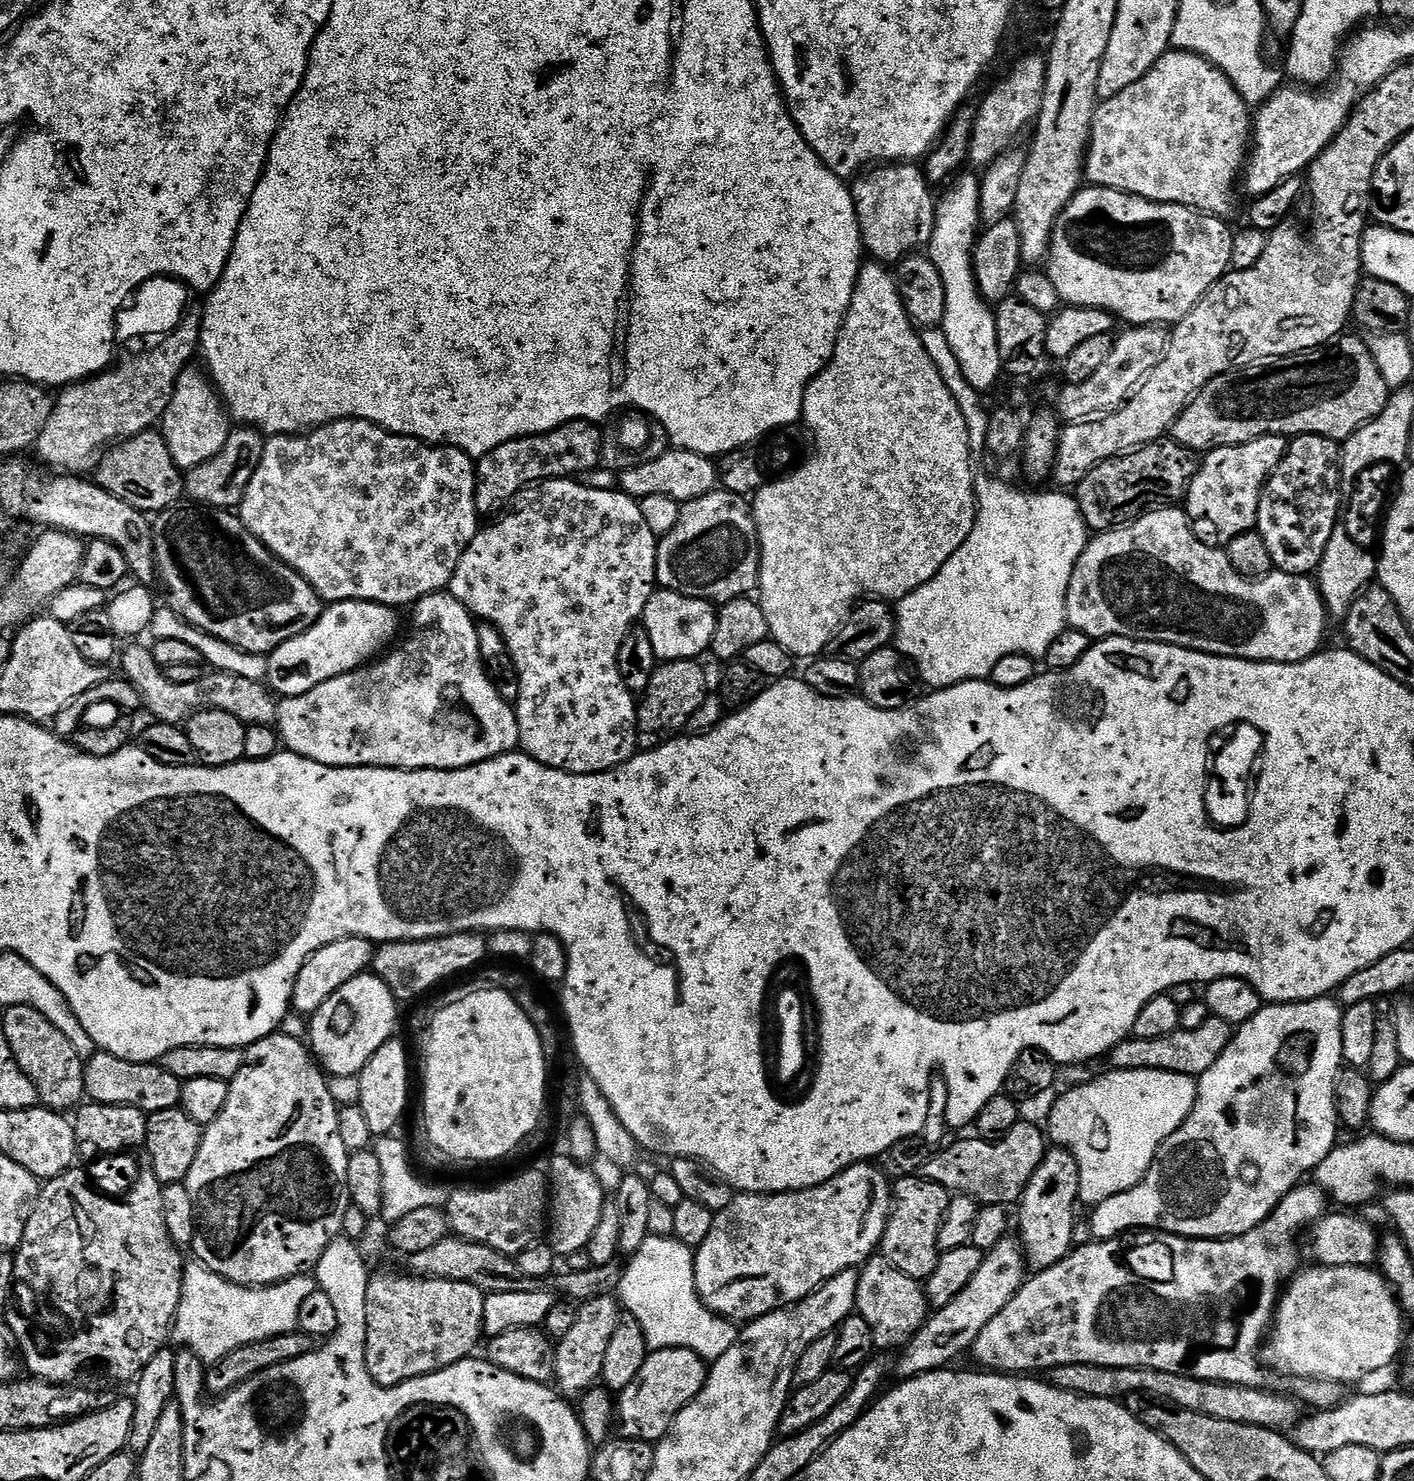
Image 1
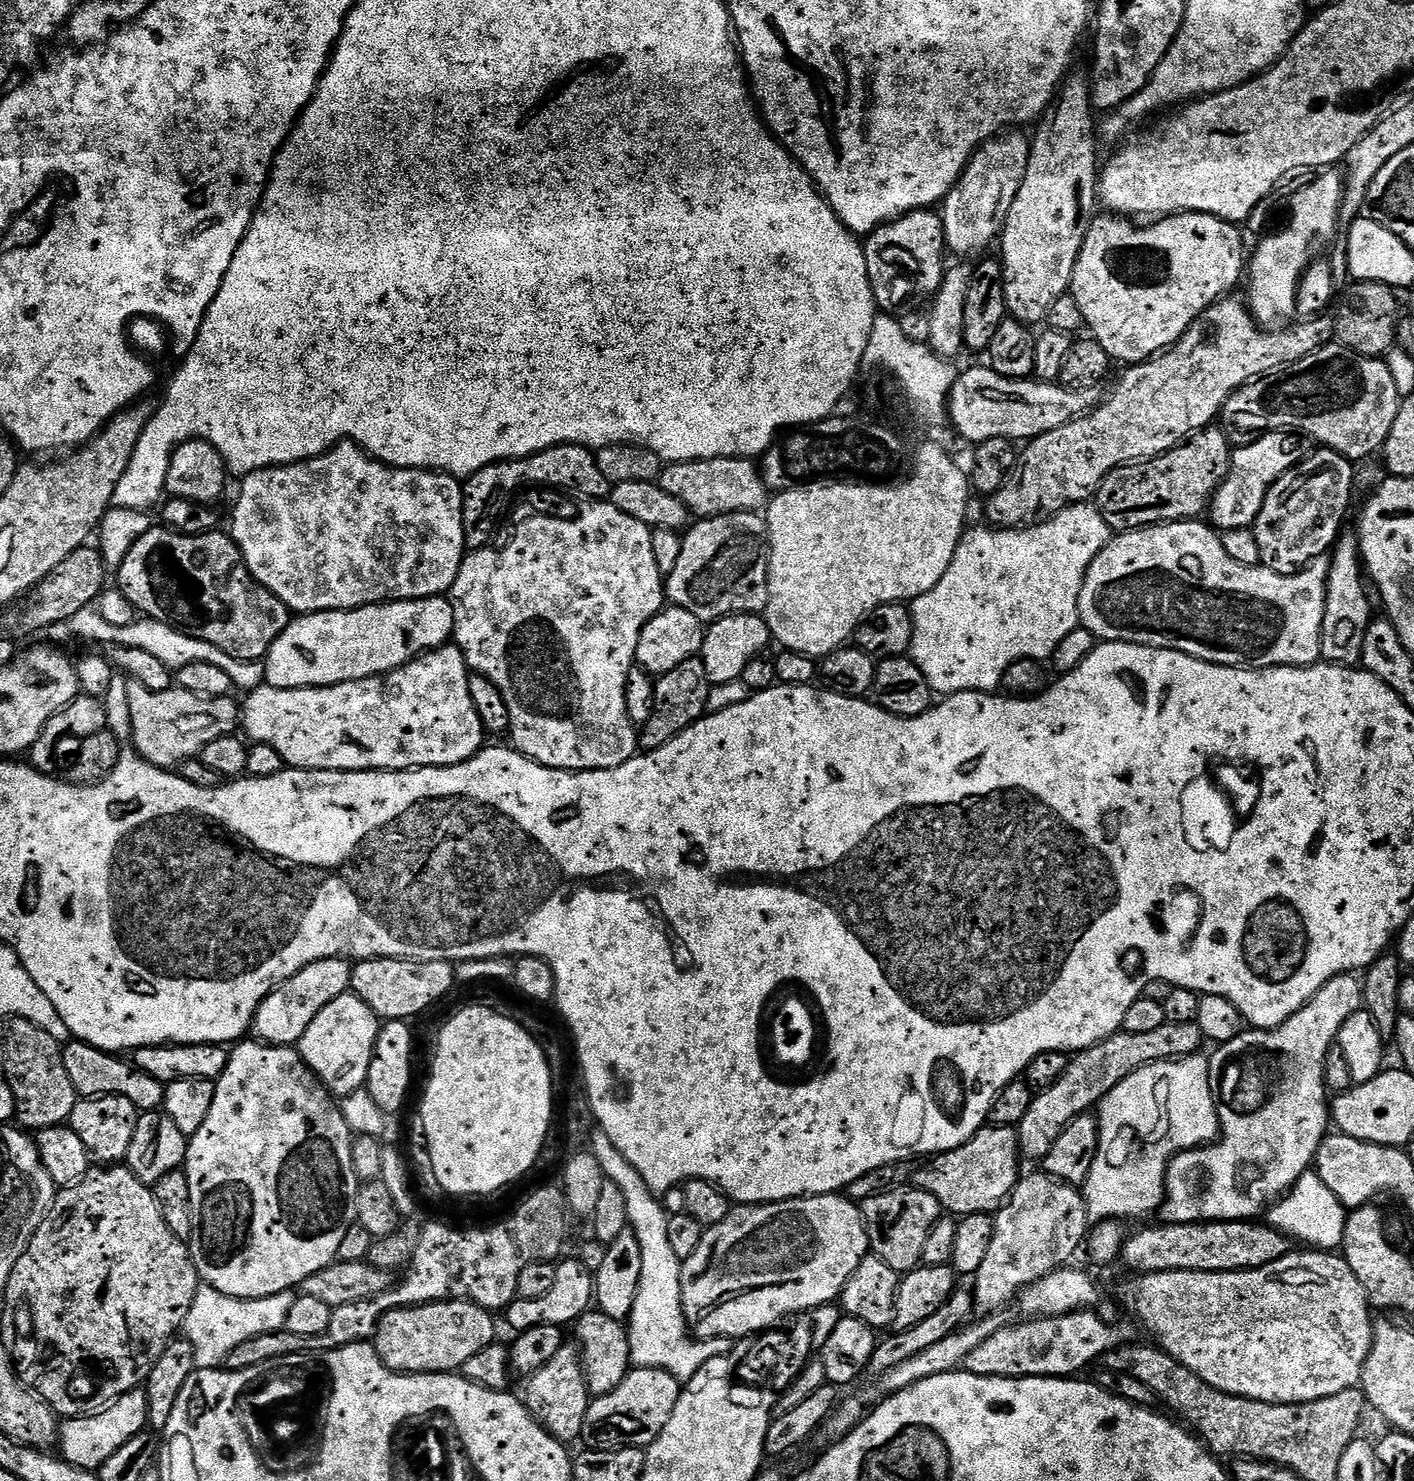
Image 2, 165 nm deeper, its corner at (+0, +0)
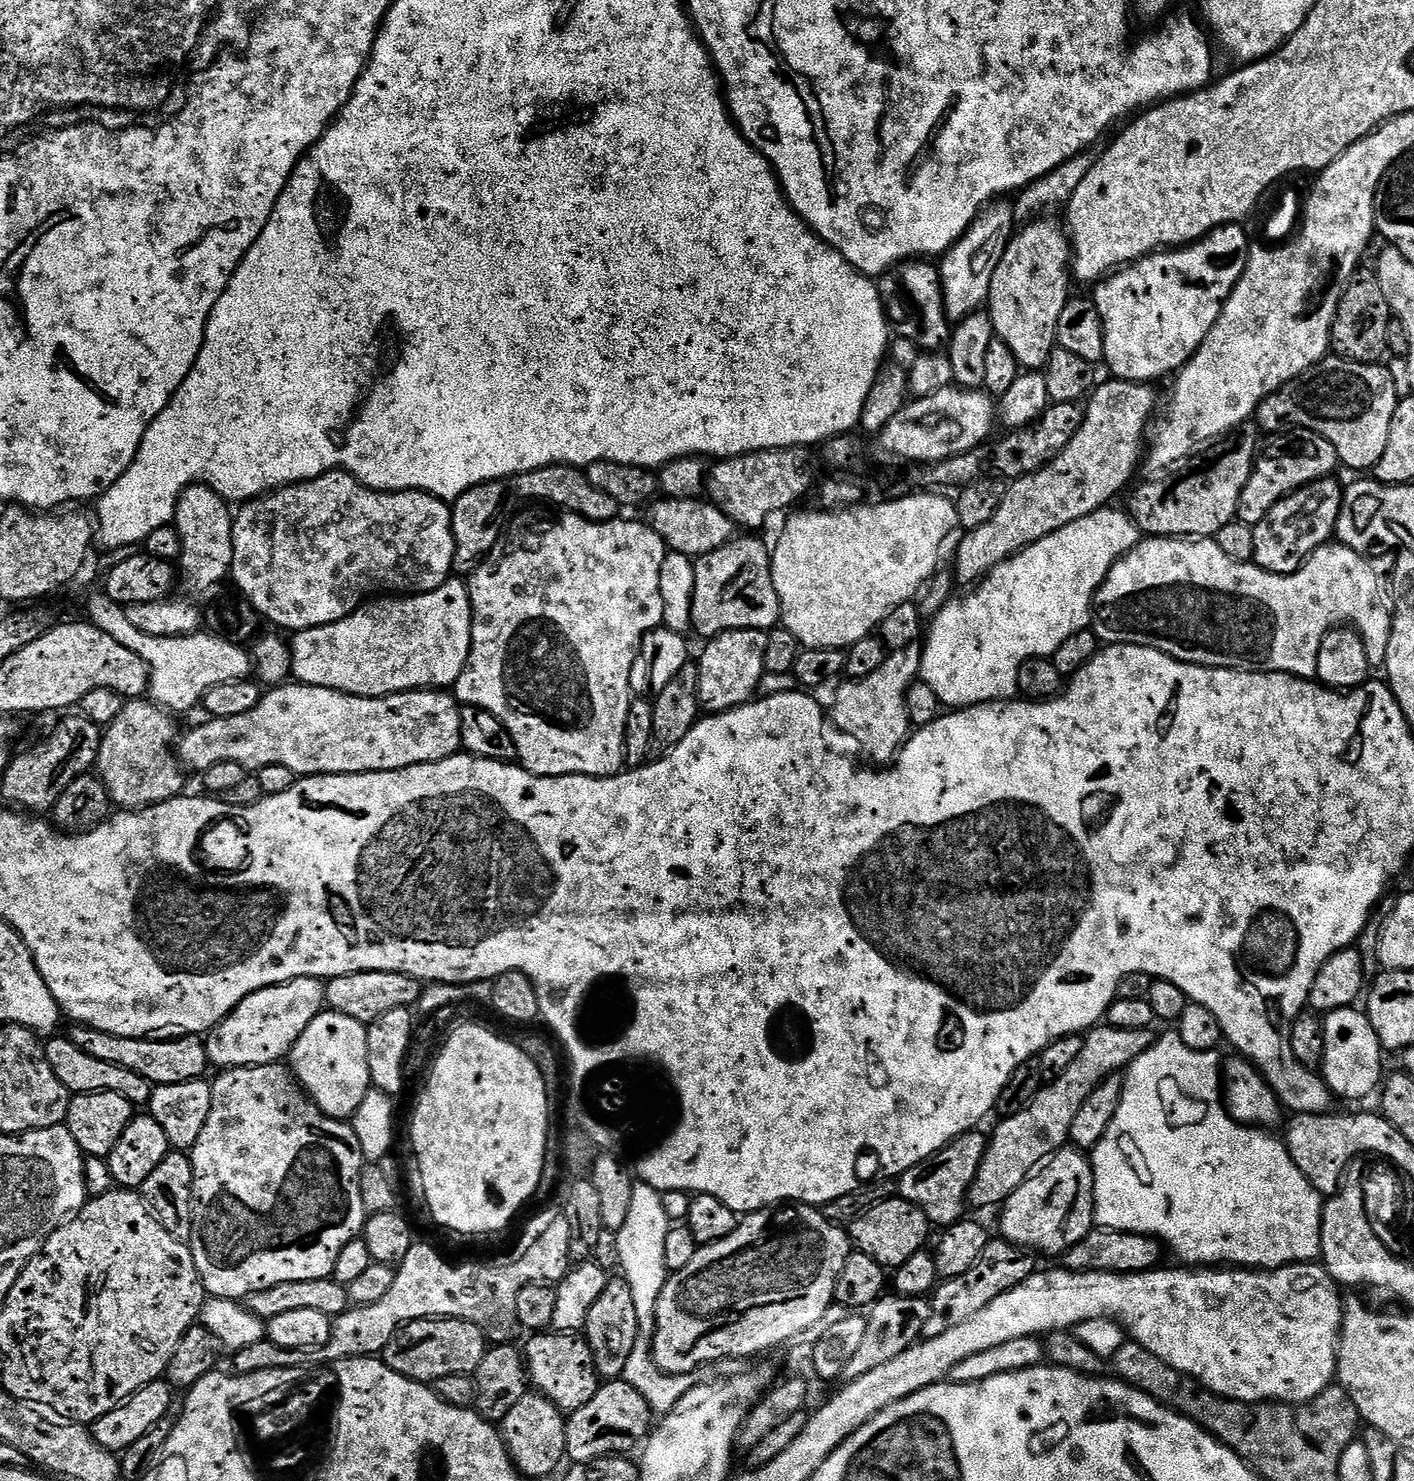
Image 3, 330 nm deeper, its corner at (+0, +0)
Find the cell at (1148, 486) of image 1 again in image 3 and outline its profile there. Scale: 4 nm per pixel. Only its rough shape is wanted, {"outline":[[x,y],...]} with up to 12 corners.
{"outline":[[1255,423],[1137,483],[1148,538],[1215,538],[1237,519]]}

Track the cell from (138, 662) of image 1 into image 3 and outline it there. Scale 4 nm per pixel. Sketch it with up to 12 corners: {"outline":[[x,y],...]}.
{"outline":[[132,698],[94,768],[117,809],[185,791],[175,715]]}

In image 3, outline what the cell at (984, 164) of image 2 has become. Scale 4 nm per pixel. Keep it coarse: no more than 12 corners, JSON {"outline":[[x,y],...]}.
{"outline":[[1013,205],[977,214],[938,267],[949,321],[987,305]]}

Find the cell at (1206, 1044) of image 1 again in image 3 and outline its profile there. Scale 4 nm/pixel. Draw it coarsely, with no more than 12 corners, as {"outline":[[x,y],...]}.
{"outline":[[1097,1026],[1078,1059],[1003,1117],[968,1191],[1003,1205],[1069,1143],[1078,1106],[1154,1042]]}

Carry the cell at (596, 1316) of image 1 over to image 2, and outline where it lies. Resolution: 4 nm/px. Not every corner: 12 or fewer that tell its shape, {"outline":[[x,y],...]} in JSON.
{"outline":[[558,1350],[522,1399],[561,1444],[579,1441],[590,1403],[579,1351]]}

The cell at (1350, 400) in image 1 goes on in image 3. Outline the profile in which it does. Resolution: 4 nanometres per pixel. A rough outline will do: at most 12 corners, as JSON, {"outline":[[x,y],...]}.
{"outline":[[1329,354],[1264,399],[1254,420],[1322,434],[1372,470],[1397,399],[1380,364]]}

